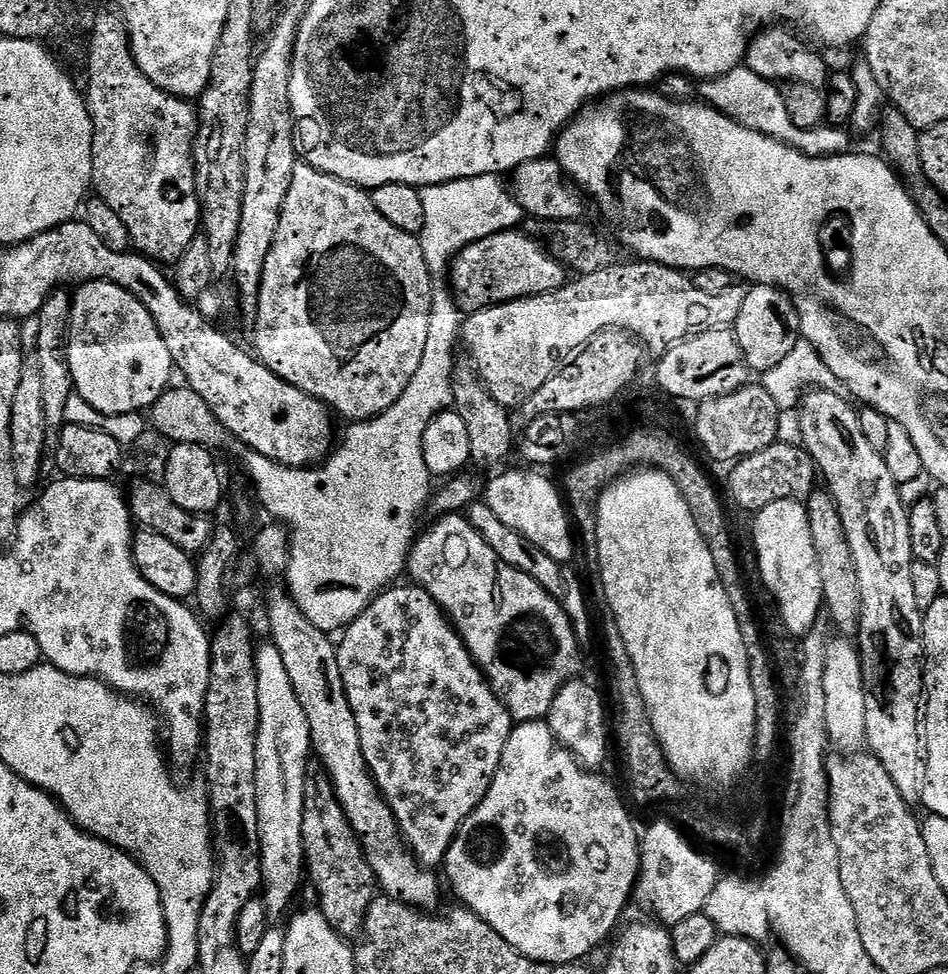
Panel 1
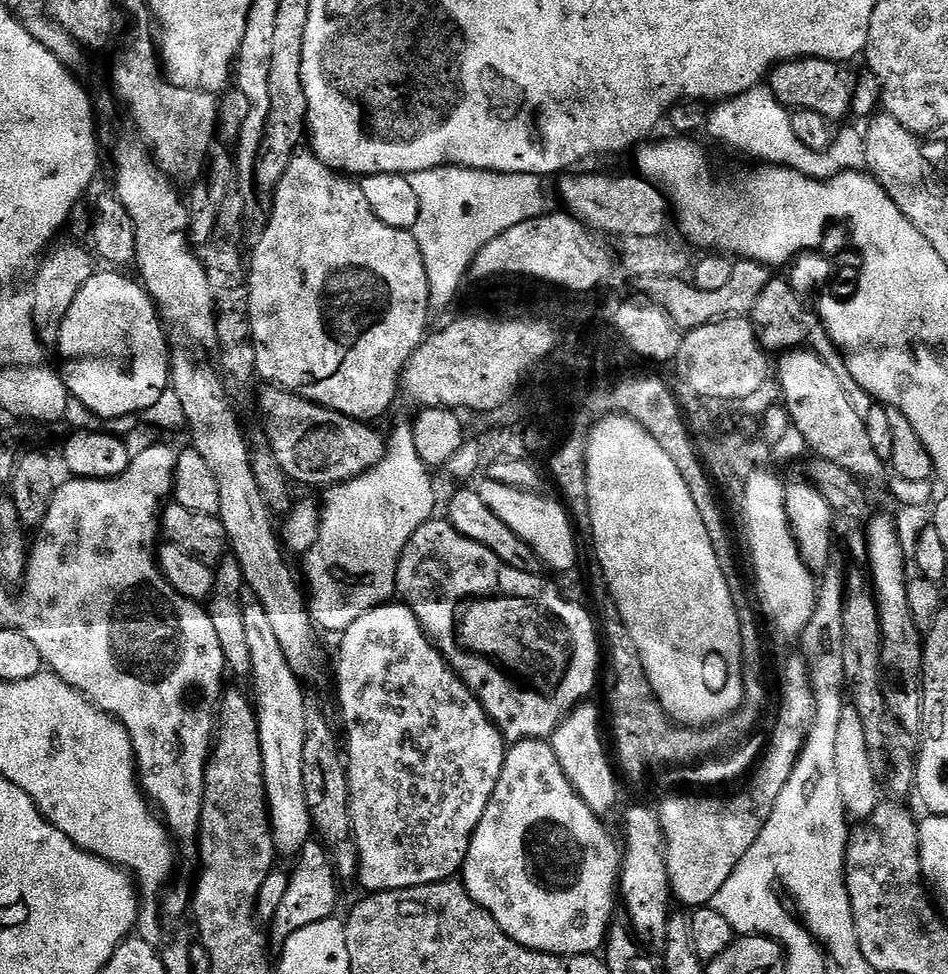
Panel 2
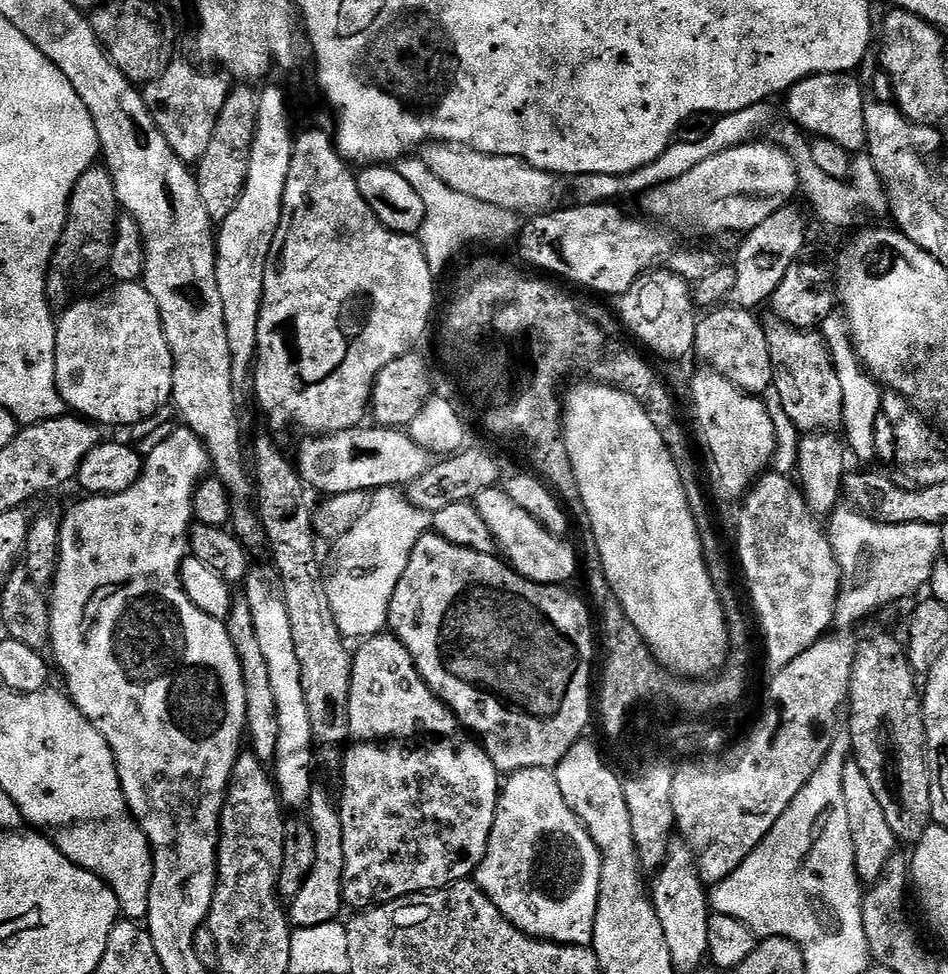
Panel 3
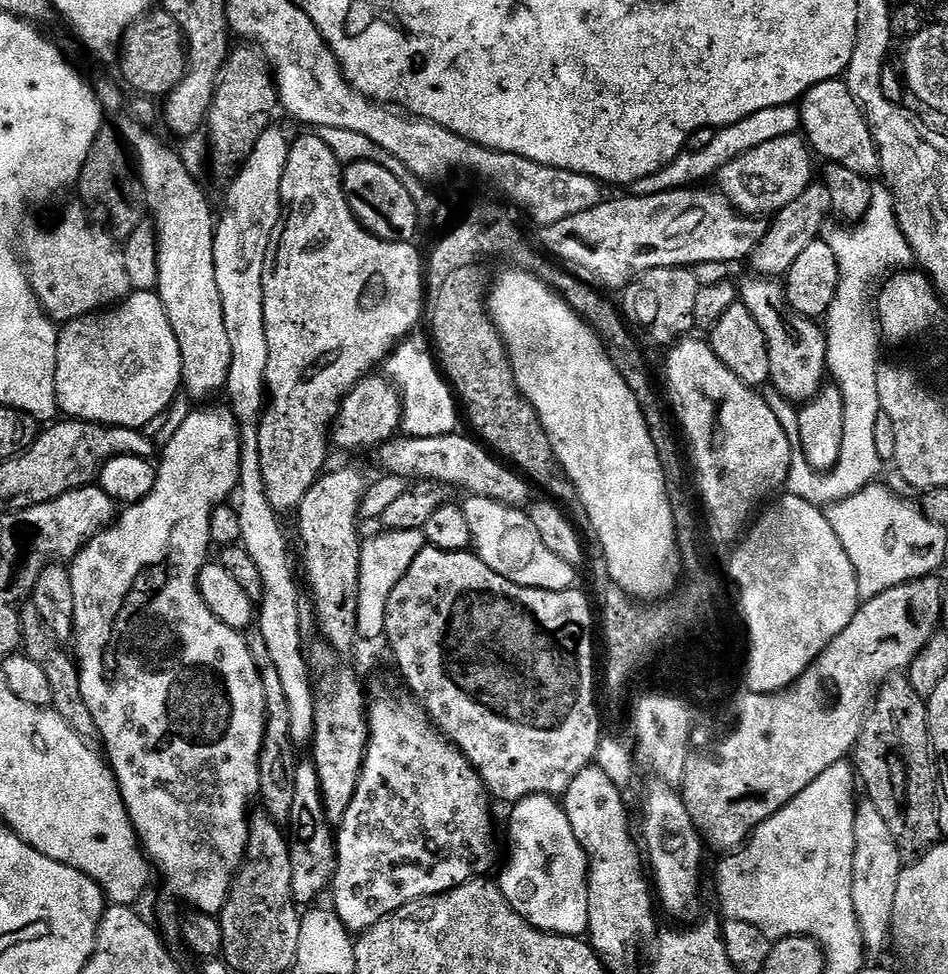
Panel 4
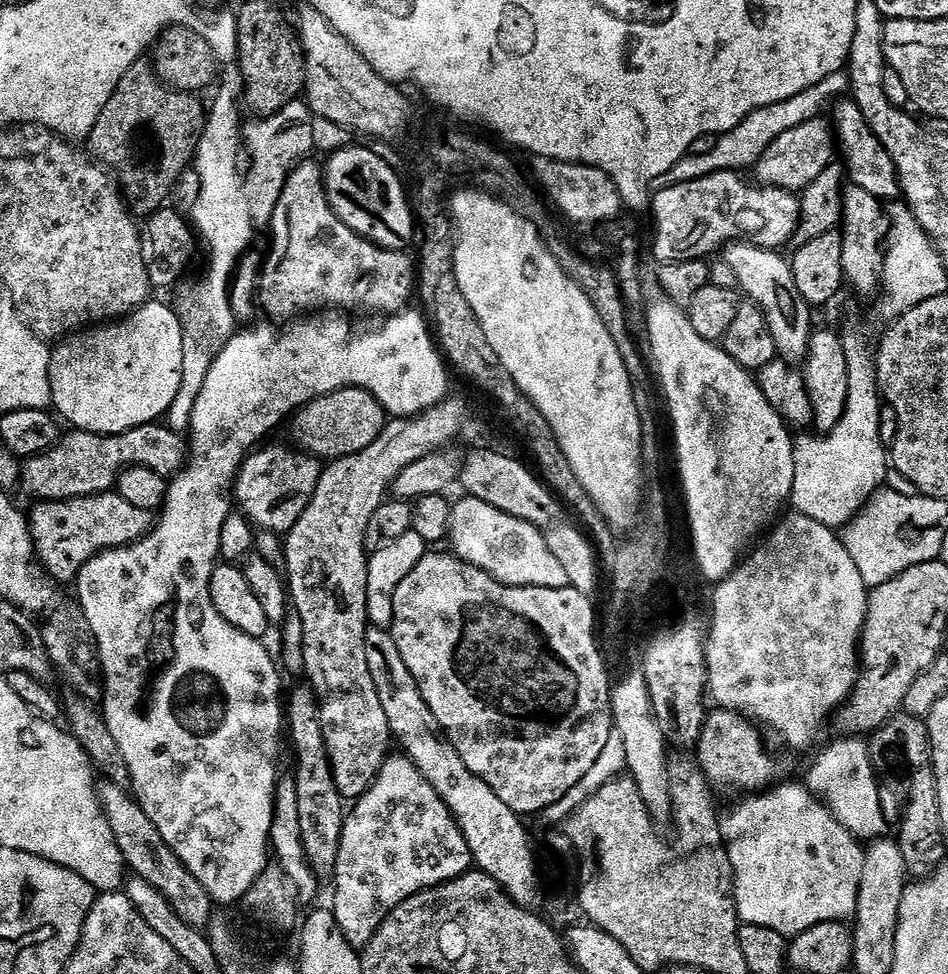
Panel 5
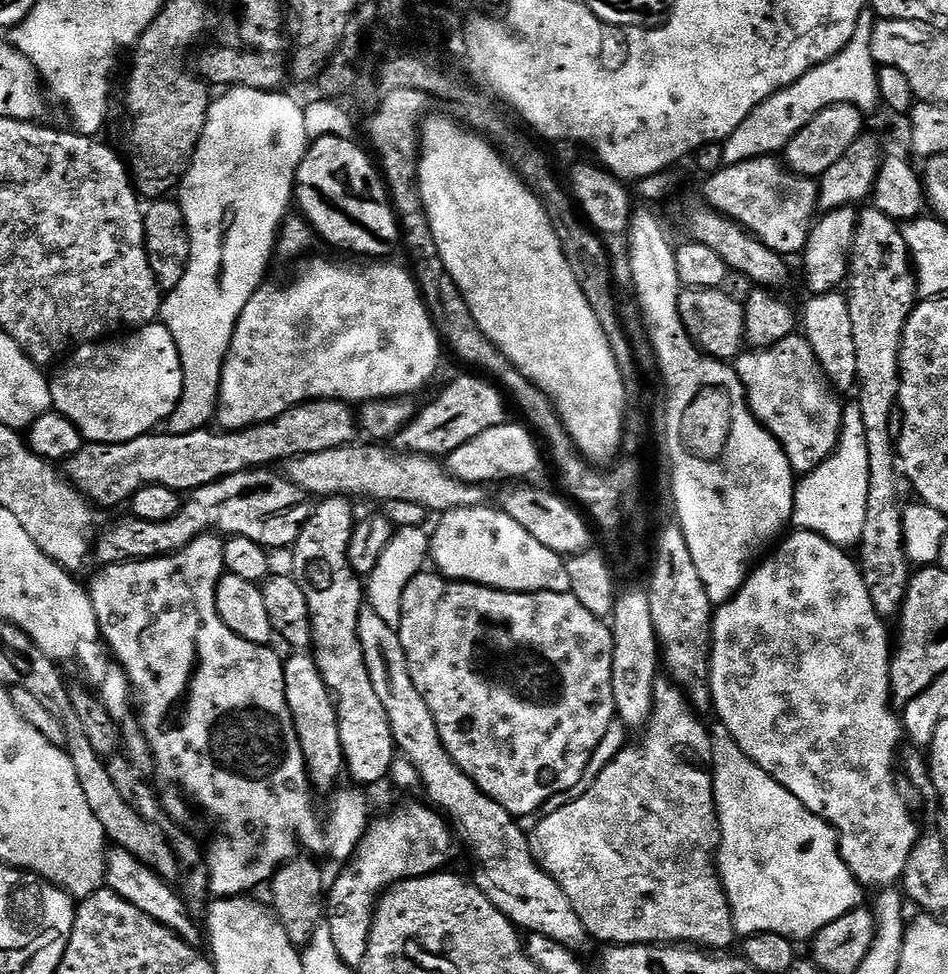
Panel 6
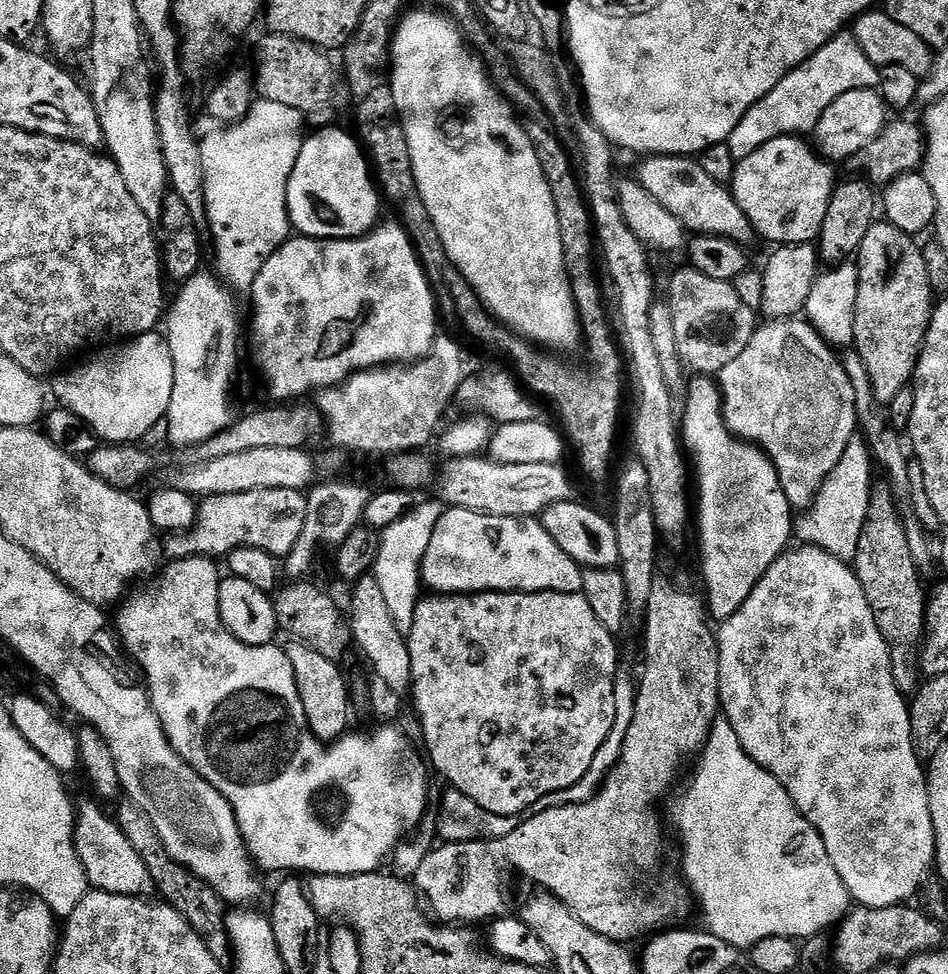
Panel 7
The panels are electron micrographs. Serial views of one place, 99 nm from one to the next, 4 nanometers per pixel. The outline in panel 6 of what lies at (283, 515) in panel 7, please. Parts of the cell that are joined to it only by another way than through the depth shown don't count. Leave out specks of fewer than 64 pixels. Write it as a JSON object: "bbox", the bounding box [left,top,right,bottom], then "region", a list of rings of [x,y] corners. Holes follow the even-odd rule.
{"bbox":[94,468,313,565],"region":[[[252,468],[248,472],[230,474],[213,484],[195,488],[187,493],[186,499],[181,503],[178,514],[164,522],[150,522],[125,514],[121,520],[116,520],[104,533],[97,535],[94,540],[94,556],[101,561],[101,565],[123,564],[126,560],[152,560],[156,556],[170,556],[173,552],[180,552],[194,538],[208,533],[223,534],[225,537],[241,536],[250,538],[250,542],[258,542],[266,549],[275,548],[291,549],[296,543],[302,526],[307,524],[308,517],[312,514],[313,501],[307,492],[297,484],[290,482],[287,475],[276,473],[268,468]]]}

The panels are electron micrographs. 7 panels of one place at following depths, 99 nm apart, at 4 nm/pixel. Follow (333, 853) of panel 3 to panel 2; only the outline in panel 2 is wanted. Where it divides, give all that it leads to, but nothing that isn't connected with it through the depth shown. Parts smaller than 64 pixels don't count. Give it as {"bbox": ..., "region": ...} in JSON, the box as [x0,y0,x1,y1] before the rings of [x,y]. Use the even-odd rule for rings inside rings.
{"bbox":[270,838,341,945],"region":[[[316,838],[309,840],[308,845],[295,857],[294,863],[296,865],[290,868],[286,895],[278,906],[278,914],[274,914],[270,921],[270,940],[273,945],[287,945],[299,928],[333,919],[337,915],[336,903],[340,900],[341,885],[338,883],[336,865],[332,863],[328,845]]]}

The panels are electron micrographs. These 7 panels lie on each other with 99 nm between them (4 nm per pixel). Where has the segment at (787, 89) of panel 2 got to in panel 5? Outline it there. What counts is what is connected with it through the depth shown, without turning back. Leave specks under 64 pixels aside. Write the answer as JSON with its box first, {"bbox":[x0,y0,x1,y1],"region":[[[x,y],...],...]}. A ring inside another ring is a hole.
{"bbox":[830,98,902,202],"region":[[[841,98],[835,101],[831,112],[830,120],[834,125],[838,152],[839,155],[840,152],[844,155],[842,160],[846,165],[846,172],[851,183],[857,184],[862,190],[866,190],[866,194],[874,194],[874,198],[878,198],[882,202],[899,201],[902,196],[900,175],[894,164],[894,158],[890,158],[886,146],[882,146],[882,142],[878,142],[874,130],[870,130],[866,117],[862,115],[862,110],[858,110],[855,99]]]}

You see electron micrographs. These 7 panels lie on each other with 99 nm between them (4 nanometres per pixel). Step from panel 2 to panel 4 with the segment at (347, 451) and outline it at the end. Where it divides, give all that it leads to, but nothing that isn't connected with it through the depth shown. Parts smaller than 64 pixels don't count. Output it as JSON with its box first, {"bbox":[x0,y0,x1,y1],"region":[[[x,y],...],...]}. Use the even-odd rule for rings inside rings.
{"bbox":[379,431,529,506],"region":[[[459,431],[434,438],[401,435],[379,446],[380,464],[384,467],[385,473],[394,476],[407,478],[416,476],[414,478],[437,481],[447,486],[458,484],[465,488],[465,493],[473,496],[485,496],[496,502],[513,506],[527,505],[529,481],[519,471],[509,467],[503,459],[493,455],[479,439],[471,435],[468,435],[469,437],[460,435]]]}

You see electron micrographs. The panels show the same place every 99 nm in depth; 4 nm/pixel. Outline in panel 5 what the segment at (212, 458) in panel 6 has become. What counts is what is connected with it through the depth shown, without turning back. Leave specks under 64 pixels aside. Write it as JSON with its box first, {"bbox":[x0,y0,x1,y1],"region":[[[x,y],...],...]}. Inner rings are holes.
{"bbox":[19,388,386,502],"region":[[[343,388],[325,396],[318,396],[291,417],[292,440],[301,452],[315,456],[321,462],[341,460],[358,454],[382,434],[386,423],[384,408],[370,394],[361,388]],[[157,422],[154,424],[143,424],[134,430],[126,430],[122,434],[114,434],[113,436],[103,436],[102,434],[94,434],[93,432],[82,432],[79,430],[72,430],[68,433],[61,435],[60,441],[57,442],[53,448],[49,448],[47,452],[41,452],[39,456],[30,456],[23,461],[20,470],[19,487],[25,488],[30,495],[33,496],[33,501],[43,502],[46,500],[69,500],[70,498],[78,498],[79,496],[101,496],[103,492],[113,491],[116,487],[116,480],[120,477],[121,472],[126,468],[145,468],[146,470],[154,470],[154,474],[162,474],[166,478],[171,478],[184,467],[186,463],[186,440],[181,433],[169,428],[167,423]]]}

